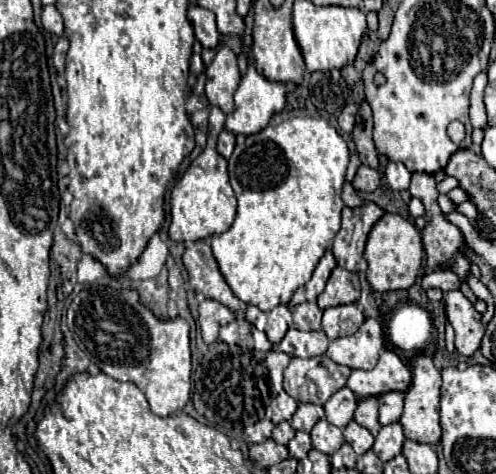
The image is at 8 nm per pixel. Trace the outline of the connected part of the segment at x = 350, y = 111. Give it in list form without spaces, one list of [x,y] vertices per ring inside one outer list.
[[[348,104],[348,106],[342,110],[342,114],[338,116],[338,124],[340,124],[340,128],[342,128],[344,132],[352,132],[356,112],[358,112],[358,104]]]

